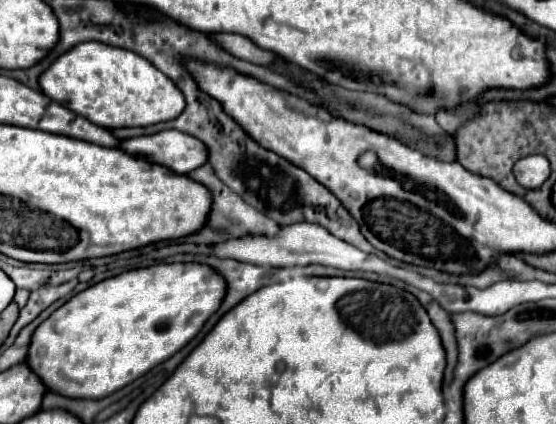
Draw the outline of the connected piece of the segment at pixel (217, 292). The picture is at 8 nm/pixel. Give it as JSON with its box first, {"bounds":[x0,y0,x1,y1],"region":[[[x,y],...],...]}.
{"bounds":[25,263,223,399],"region":[[[171,263],[125,271],[117,277],[91,285],[53,311],[33,331],[25,363],[35,371],[35,375],[39,375],[47,391],[75,399],[107,397],[139,379],[155,365],[167,361],[185,343],[189,343],[203,323],[219,309],[223,289],[223,277],[217,277],[217,271],[199,263]]]}

